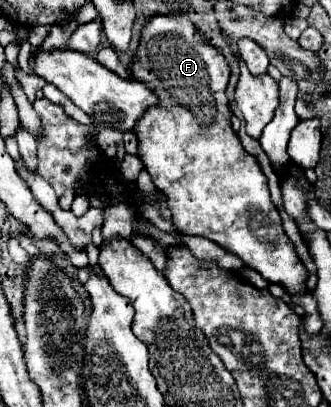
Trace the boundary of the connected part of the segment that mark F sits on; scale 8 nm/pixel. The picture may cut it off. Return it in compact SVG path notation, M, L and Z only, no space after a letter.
M153 16L141 32L139 48L131 62L131 74L149 86L159 102L145 110L137 120L133 134L139 140L137 156L145 164L145 170L153 178L153 184L167 196L167 204L173 212L173 224L181 234L203 236L217 242L221 248L237 254L249 268L257 270L265 280L281 284L289 294L303 294L307 270L297 258L295 248L281 226L281 216L271 202L267 178L261 172L257 160L247 154L231 128L231 110L225 96L225 88L231 76L225 56L205 42L191 20L179 20L171 16Z

